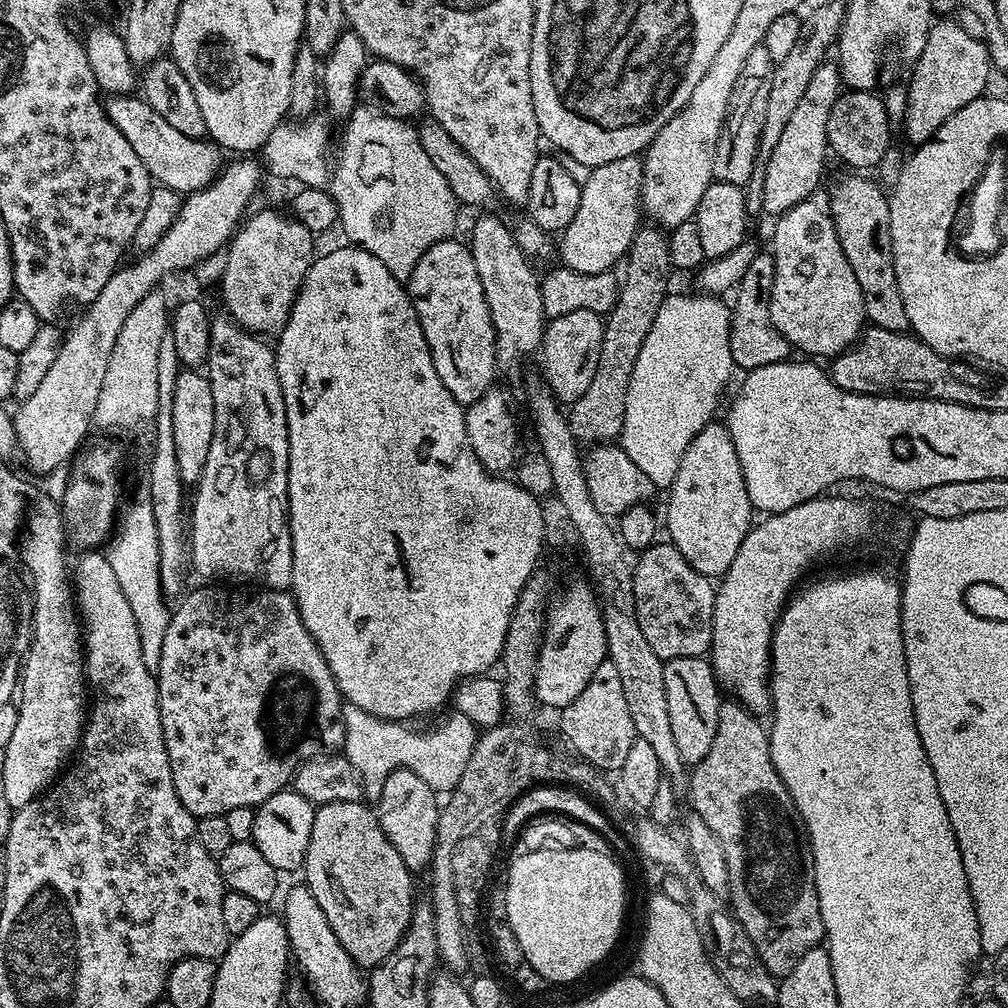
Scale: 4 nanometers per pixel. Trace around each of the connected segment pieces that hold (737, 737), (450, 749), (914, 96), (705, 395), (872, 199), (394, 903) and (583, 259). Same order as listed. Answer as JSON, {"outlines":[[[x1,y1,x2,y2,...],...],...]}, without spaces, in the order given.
{"outlines":[[[728,698,718,710,718,730,714,734,714,742,710,745,710,754,702,758,691,769,688,784,688,796,692,799,691,811,710,830,714,830,714,838,722,842,722,854,726,854,728,867,728,896,730,907,746,934,750,934,750,942,754,942,754,950,758,950,758,958,770,970,770,974,782,978,798,966,802,954,806,950,821,947,824,940,824,923,822,910,818,906,818,890,814,882,812,869,812,848,808,844,808,833,804,830,804,821,800,819,798,810,778,774,770,754,768,741,769,729,760,725,761,717,744,707,739,700]],[[348,704,344,709,346,731,342,752,348,757,350,766,354,766,354,770,360,775,364,784,364,796,369,801,379,801,388,775,398,768,409,768,437,794,451,793,458,786,466,764,470,762,470,754,474,754,478,739,477,726,470,722,470,718,466,718,466,714,453,711,451,715,445,718,441,728,428,728,425,732,419,732,418,729,411,728,411,723,383,720,374,714,366,714,366,710,358,706]],[[940,18,928,29,926,46,911,65,912,77,908,80,908,105,904,108,904,136,912,146,924,144,962,106,985,95,988,75,994,65,988,45,975,31,967,32,956,18]],[[670,294,659,307,657,317,642,344,635,362,634,373,627,391,626,418,620,445,630,455,634,464,653,482,655,487,671,487,672,480,681,465,683,454,695,434,711,423,718,396,734,372,735,364,730,354,729,326,731,309,715,295]],[[848,174,832,188,828,196,826,211,832,217,832,224,838,234,838,242,842,246,842,254,846,254,846,262,850,262,850,270,854,270,854,278,858,278,858,287,862,290,864,315,867,323,882,330,905,332,909,331,906,318,906,306,902,306,902,294,898,290,898,274,894,274,894,258,890,242,890,206,888,196,872,180,867,180,864,174]],[[355,800,316,808,302,877,352,961,361,969,371,970,399,946,410,926,414,873,386,838,379,815,367,806]],[[631,156,630,158,618,158,615,162,606,162,602,166,593,168,590,174,590,180,585,184,580,185,580,201,578,202,578,210,574,214,574,218,570,218,570,226,566,226,562,235,559,237,560,240,560,256,562,259,563,267,569,268,570,270,578,270,582,274,598,274,599,272,607,272,615,269,615,264,619,265,621,261,627,257,629,248,634,242,635,234,637,229,642,224,642,205,640,202,640,195,642,194,642,176,644,174,644,161,640,156]]]}

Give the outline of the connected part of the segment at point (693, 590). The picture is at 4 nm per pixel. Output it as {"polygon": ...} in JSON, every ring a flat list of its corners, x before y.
{"polygon":[[671,542,654,543,639,553,632,577,638,627,650,650,662,661,704,656,711,649,714,630,716,588,713,581,698,574]]}

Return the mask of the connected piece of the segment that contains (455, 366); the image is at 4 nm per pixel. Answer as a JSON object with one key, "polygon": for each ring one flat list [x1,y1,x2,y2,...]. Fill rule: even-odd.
{"polygon":[[456,238,439,240,418,258,418,266,414,266,414,274,410,274,406,287,442,386,454,394,459,404,467,406,478,402,478,398,494,386,492,379,498,373,498,365,496,331,471,247,467,243,459,244]]}

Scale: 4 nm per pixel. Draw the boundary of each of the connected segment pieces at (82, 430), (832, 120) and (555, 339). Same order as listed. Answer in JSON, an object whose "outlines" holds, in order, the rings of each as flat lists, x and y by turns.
{"outlines":[[[257,159,233,160,236,161,230,165,227,163,207,187,189,193,181,201,174,222,159,242,139,255,142,257,134,264,125,263,117,267,110,282,102,286,102,294,98,294,98,298,87,305,85,312,88,313,72,329,64,332,60,353,58,358,54,358,46,378,42,378,38,390,23,400,20,409,14,412,19,455,24,455,25,462,34,471,52,472,64,463,67,465,77,455,76,447,87,438,88,428,93,427,92,415,98,406,102,378,106,378,106,362,110,362,114,342,126,318,130,318,130,310,134,310,134,306,138,306,146,294,161,287,159,284,163,276,188,267,191,269,229,243,261,178,264,178,261,163]],[[857,88,841,91,840,97,826,118,826,138,833,157,836,156,852,170,876,168,884,160,892,144,892,120,884,100,875,91,863,92]],[[570,310,570,314,553,316,547,321,538,356,544,359,543,379,548,381,548,389,561,405,571,406,578,398,582,398,582,394,586,394,590,378,594,378,594,370,598,370,603,333,601,313,590,310]]]}

